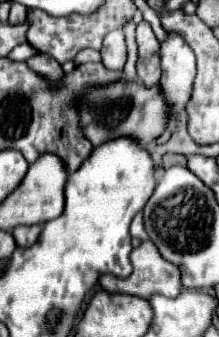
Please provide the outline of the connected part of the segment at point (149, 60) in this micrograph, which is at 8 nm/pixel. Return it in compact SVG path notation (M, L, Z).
M147 22L137 24L137 44L139 44L139 58L137 58L137 80L145 86L159 84L161 68L159 68L159 40L155 38L151 26Z

